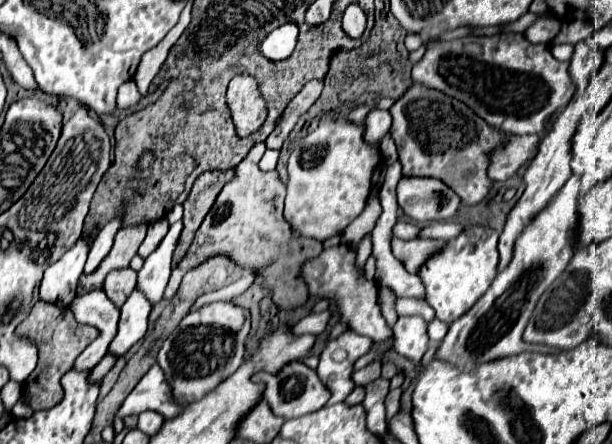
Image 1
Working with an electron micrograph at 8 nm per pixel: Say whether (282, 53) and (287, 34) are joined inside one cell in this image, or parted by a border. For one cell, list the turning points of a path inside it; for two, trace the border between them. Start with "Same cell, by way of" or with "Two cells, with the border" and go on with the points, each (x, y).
Same cell, by way of (286, 44)

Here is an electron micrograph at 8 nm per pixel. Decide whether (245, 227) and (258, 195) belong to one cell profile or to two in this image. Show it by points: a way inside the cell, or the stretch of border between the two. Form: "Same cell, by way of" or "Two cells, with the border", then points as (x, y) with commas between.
Same cell, by way of (249, 211)

